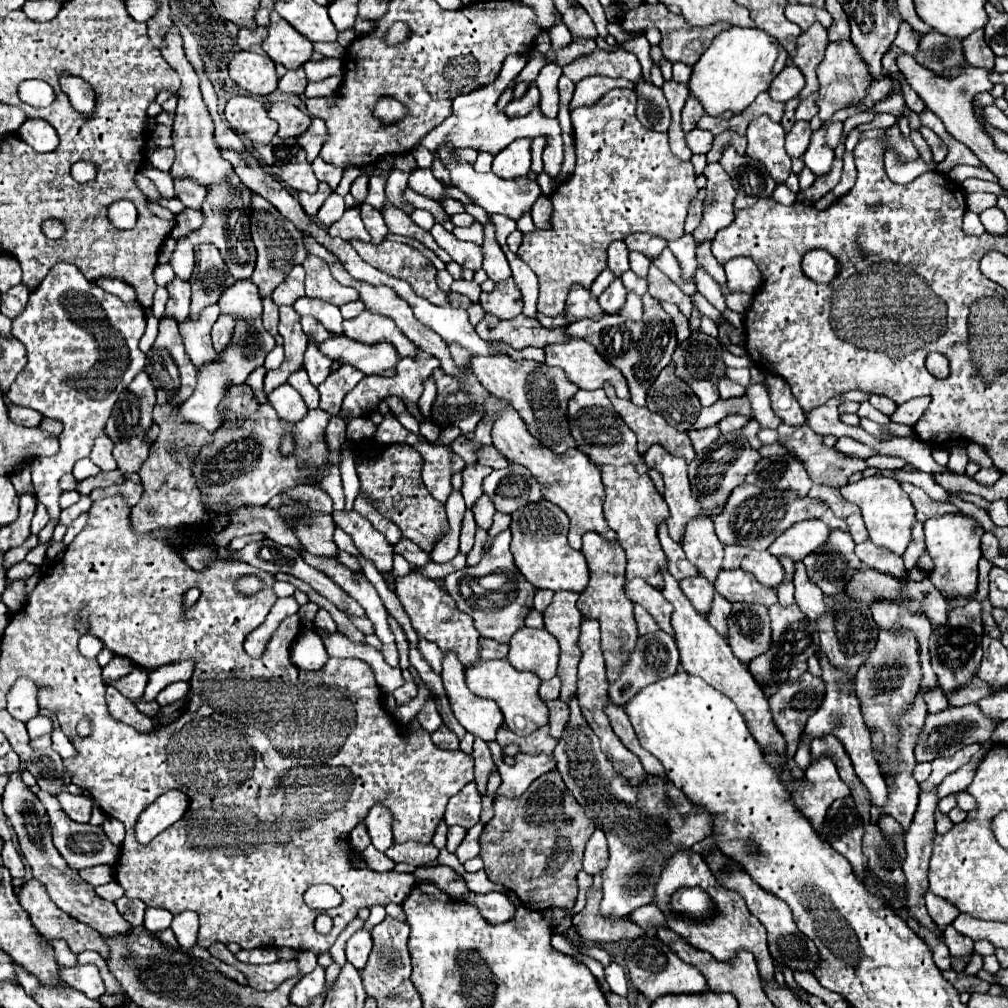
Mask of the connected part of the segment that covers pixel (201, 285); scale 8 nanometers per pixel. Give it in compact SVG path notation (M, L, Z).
M198 244L198 246L194 248L194 252L196 252L196 272L198 272L198 274L192 274L192 278L190 278L190 284L192 284L192 320L198 320L198 314L200 314L206 306L216 304L218 298L222 296L222 292L224 292L226 288L230 288L236 280L228 274L228 268L226 268L224 260L220 258L218 248L214 248L214 246L210 246L210 244Z

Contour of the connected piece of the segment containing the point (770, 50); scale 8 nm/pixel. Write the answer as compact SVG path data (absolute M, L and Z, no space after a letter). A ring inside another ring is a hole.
M732 26L732 28L724 30L724 32L720 32L712 40L710 48L702 54L702 58L694 64L688 88L690 88L690 94L694 94L694 96L698 96L702 100L702 106L704 106L704 110L710 116L731 118L734 114L742 112L744 108L748 108L750 102L760 92L768 90L768 86L772 84L772 80L786 66L786 60L788 60L788 52L770 34L766 34L764 30L760 30L760 28L738 28L738 26Z

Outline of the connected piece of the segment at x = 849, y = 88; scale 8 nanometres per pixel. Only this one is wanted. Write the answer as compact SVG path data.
M834 42L834 44L828 44L826 56L824 56L822 64L818 66L816 74L818 74L818 80L820 80L820 100L818 100L820 112L818 112L818 116L820 116L822 122L830 120L836 110L848 108L850 104L858 104L864 98L866 88L868 88L868 84L872 80L866 64L858 56L858 52L852 46L852 42L840 42L840 44Z

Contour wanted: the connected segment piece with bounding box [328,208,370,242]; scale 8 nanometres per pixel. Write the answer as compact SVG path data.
M360 208L346 210L344 216L336 224L332 224L328 228L328 234L330 236L340 236L342 240L348 240L348 242L354 240L354 238L356 240L364 240L364 242L370 240L368 232L366 232L366 228L362 224L362 218L360 218Z

